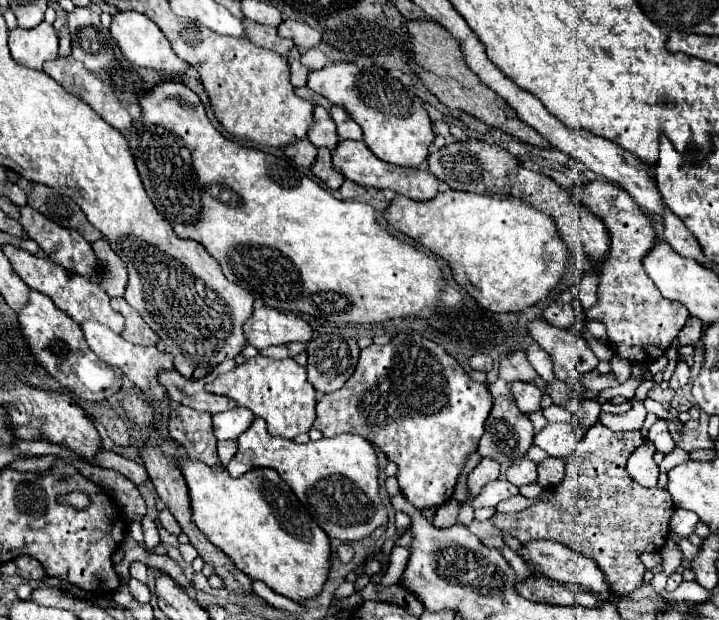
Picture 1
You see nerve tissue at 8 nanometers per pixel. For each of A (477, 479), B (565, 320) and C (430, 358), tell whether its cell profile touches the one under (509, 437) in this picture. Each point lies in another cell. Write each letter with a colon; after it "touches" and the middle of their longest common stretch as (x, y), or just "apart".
A: touches (491, 458)
B: apart
C: touches (485, 424)

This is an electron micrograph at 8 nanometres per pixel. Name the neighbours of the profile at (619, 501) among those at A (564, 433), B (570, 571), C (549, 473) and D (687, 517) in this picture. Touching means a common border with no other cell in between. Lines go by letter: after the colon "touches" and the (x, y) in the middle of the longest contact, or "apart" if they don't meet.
A: touches (574, 449)
B: touches (581, 555)
C: touches (562, 479)
D: touches (670, 520)

